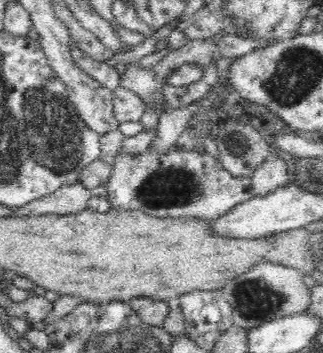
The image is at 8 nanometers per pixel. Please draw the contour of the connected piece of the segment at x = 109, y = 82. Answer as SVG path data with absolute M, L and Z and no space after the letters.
M71 40L69 42L69 53L72 60L78 65L85 74L95 78L95 80L110 91L116 90L120 86L120 77L122 76L122 69L112 68L108 66L105 61L93 59L82 50L78 42Z

